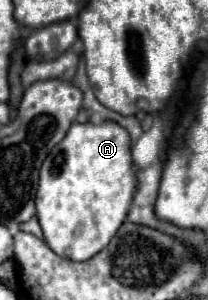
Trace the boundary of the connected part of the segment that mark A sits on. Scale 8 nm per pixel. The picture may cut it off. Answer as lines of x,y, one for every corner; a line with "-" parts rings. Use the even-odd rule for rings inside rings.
104,121
100,125
72,123
66,137
48,153
40,169
36,217
40,221
44,241
56,255
68,261
86,261
94,257
110,243
118,227
126,221
128,205
132,205
132,193
136,193
136,177
132,171
128,131
112,121

